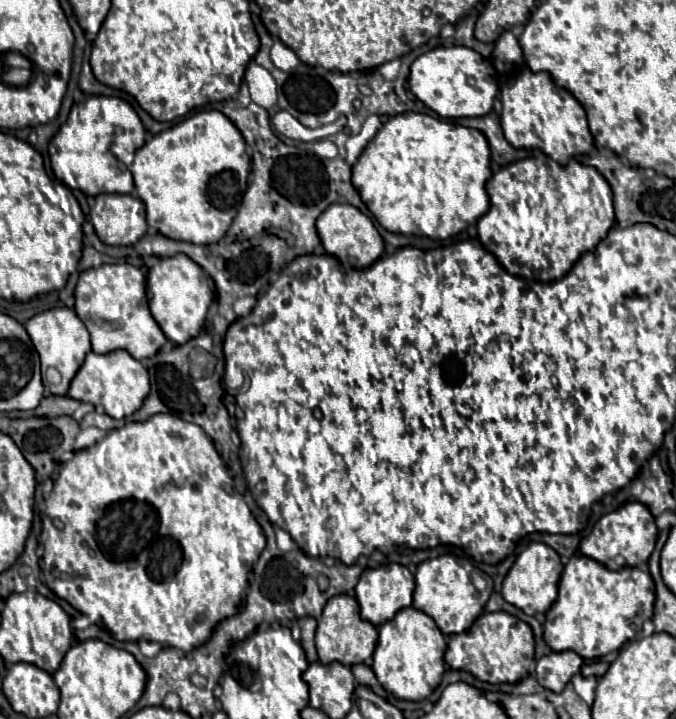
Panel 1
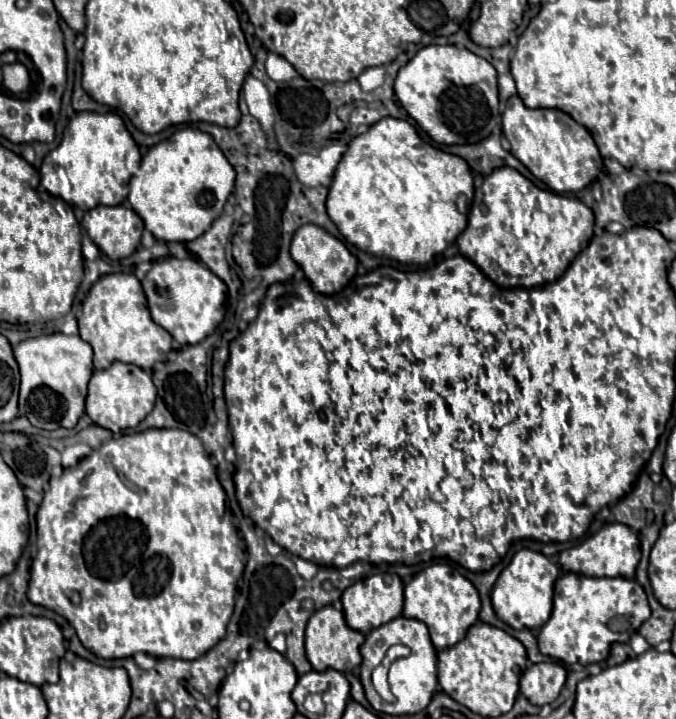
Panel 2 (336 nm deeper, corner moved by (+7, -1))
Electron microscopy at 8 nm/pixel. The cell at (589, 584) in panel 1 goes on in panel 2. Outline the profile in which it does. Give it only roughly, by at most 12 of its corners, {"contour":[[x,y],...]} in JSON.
{"contour":[[565,573],[539,651],[603,663],[649,619],[637,581]]}

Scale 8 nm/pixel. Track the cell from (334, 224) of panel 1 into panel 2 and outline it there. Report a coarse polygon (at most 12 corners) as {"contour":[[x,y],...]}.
{"contour":[[317,225],[295,231],[291,257],[313,291],[341,293],[357,259]]}

